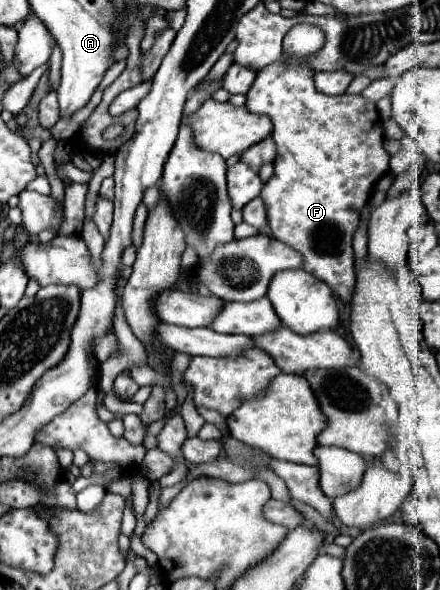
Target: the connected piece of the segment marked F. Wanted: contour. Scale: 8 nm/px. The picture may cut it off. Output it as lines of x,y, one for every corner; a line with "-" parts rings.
299,23
287,31
283,39
283,63
271,63
257,73
249,93
247,109
251,113
269,115
275,131
273,139
277,145
277,157
273,161
273,177
263,185
261,199
267,205
267,223
275,239
287,243
303,257
303,269
325,281
331,291
345,303
351,303
351,295
357,283
353,263
353,233
359,227
361,211
367,205
377,181
389,171
389,153
383,147
385,129
377,111
377,105
361,95
323,95
315,91
315,71
307,63
319,47
323,47
325,35
319,27

